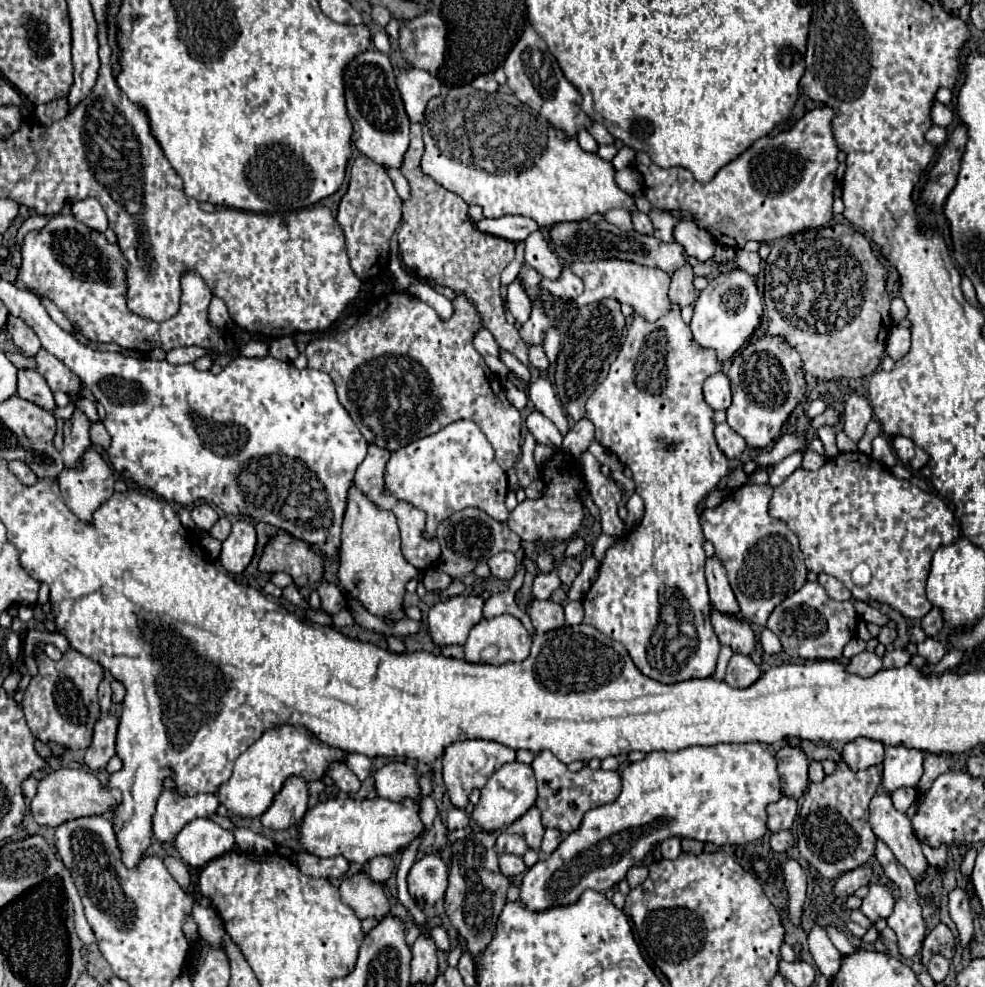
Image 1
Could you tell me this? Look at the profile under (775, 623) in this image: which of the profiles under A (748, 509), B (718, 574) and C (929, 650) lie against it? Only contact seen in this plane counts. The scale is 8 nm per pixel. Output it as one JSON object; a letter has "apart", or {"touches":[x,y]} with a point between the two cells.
{"A":{"touches":[782,600]},"B":"apart","C":"apart"}

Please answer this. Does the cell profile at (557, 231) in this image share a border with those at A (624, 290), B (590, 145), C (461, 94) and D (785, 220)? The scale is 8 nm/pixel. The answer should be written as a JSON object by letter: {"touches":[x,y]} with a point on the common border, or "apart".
{"A":{"touches":[622,260]},"B":"apart","C":{"touches":[566,220]},"D":{"touches":[662,240]}}

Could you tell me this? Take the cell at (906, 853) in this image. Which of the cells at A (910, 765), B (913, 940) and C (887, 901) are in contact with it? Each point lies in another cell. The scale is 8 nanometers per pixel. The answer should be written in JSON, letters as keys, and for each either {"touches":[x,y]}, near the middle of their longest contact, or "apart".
{"A":{"touches":[885,791]},"B":{"touches":[897,859]},"C":"apart"}

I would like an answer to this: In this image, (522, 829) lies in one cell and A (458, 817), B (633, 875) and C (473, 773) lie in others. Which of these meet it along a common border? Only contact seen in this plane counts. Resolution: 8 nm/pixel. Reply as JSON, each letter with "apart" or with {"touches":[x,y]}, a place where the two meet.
{"A":"apart","B":"apart","C":"apart"}

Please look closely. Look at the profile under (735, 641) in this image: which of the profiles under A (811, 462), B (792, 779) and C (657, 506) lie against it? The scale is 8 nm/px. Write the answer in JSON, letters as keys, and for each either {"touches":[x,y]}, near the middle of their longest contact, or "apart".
{"A":"apart","B":"apart","C":{"touches":[713,627]}}

